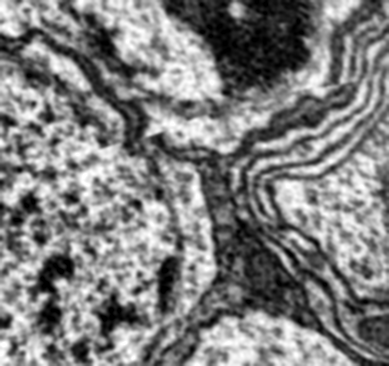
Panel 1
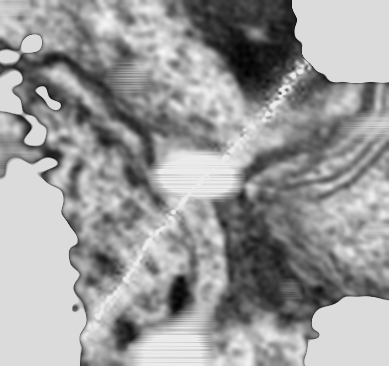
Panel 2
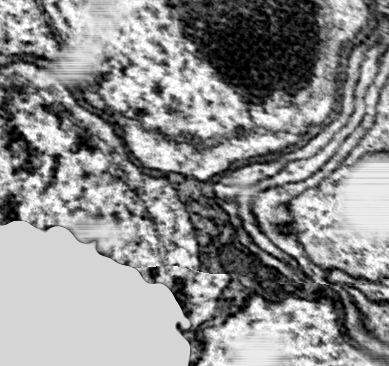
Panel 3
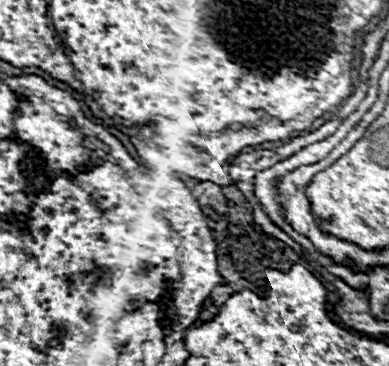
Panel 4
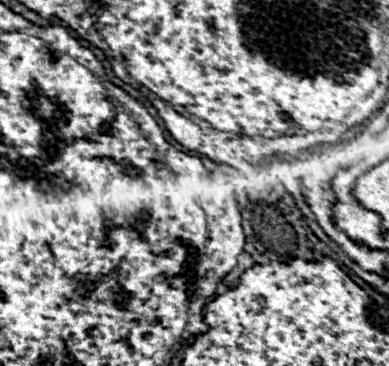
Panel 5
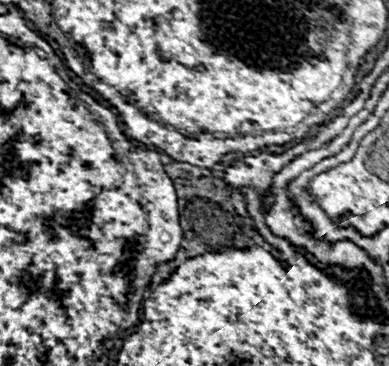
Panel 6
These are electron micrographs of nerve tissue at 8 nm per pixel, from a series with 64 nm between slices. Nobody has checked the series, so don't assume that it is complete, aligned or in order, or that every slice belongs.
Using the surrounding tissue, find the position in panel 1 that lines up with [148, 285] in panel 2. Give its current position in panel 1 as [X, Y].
[134, 267]

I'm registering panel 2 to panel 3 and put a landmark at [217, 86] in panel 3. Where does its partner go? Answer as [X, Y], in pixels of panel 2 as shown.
[239, 94]

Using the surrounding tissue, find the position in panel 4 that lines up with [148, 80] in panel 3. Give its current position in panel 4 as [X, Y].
[167, 96]

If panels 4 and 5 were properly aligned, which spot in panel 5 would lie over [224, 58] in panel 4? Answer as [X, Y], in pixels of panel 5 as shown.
[259, 60]

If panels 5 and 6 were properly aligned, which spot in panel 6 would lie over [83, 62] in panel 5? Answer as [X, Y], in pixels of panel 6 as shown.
[46, 54]

